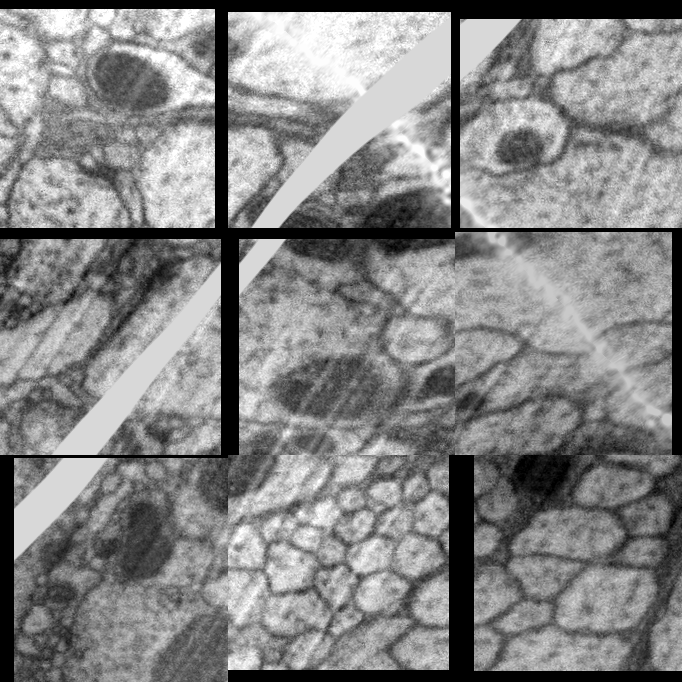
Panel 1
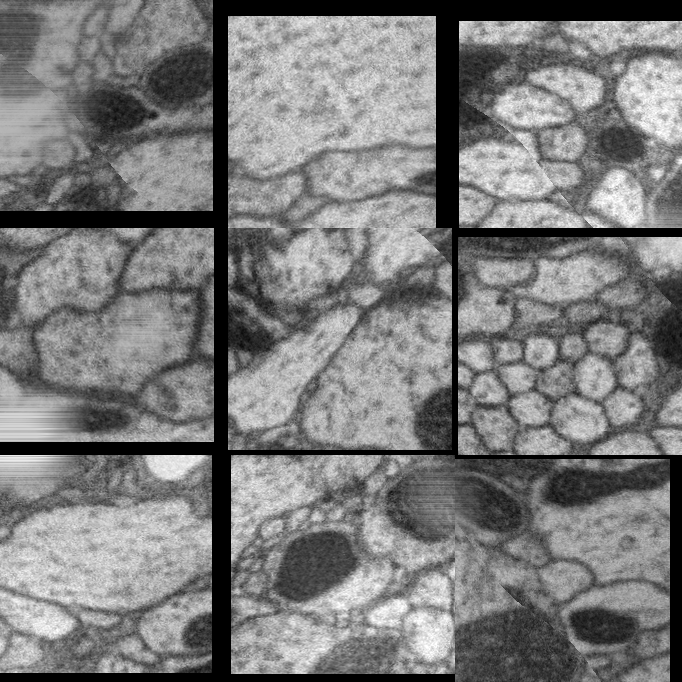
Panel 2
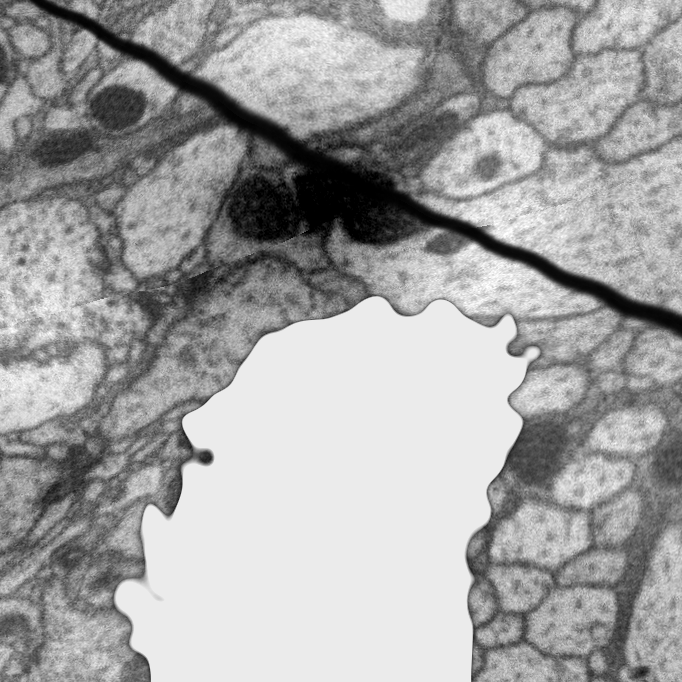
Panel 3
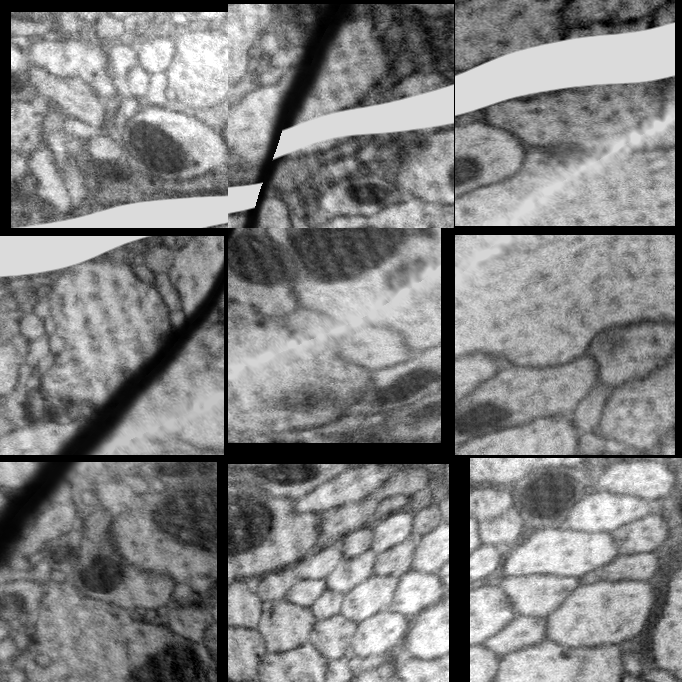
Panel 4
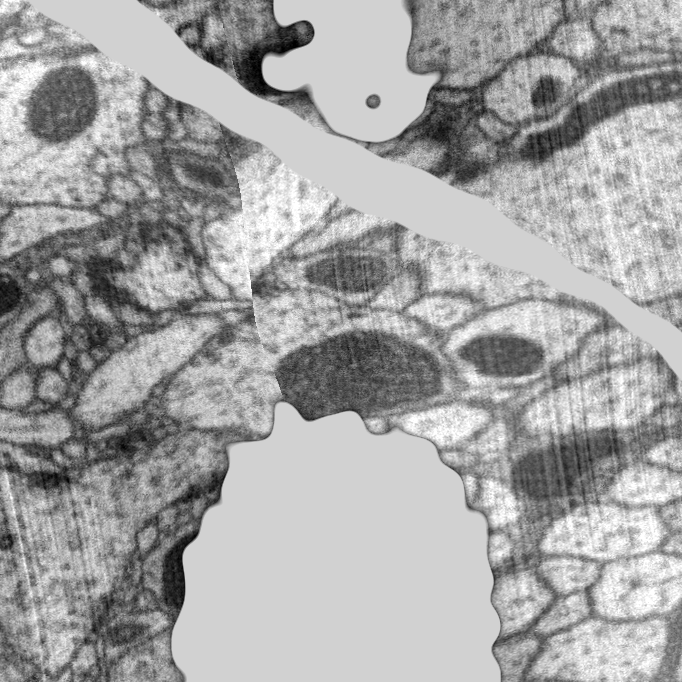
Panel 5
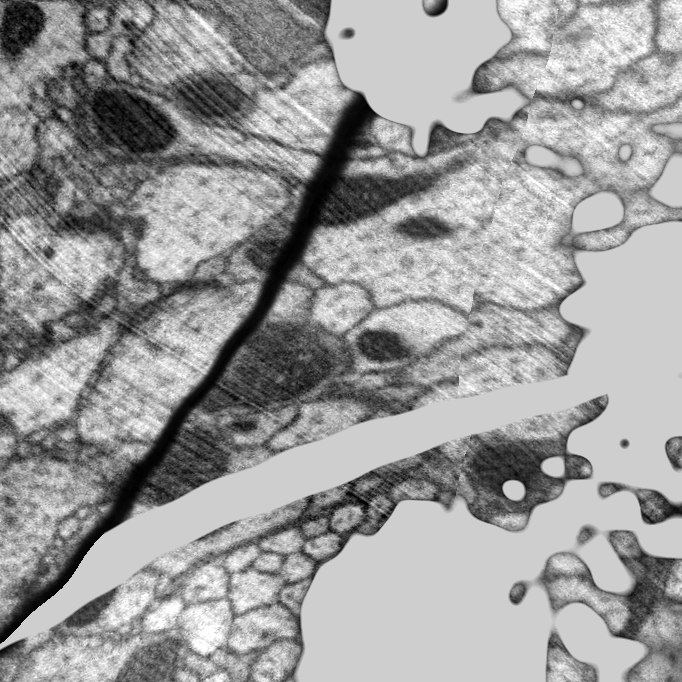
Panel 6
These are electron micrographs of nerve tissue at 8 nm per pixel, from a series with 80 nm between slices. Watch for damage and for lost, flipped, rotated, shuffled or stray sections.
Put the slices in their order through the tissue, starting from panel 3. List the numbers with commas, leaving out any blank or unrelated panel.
3, 4, 1, 6, 2, 5

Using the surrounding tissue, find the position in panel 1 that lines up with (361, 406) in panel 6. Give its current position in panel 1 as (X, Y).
(435, 443)

